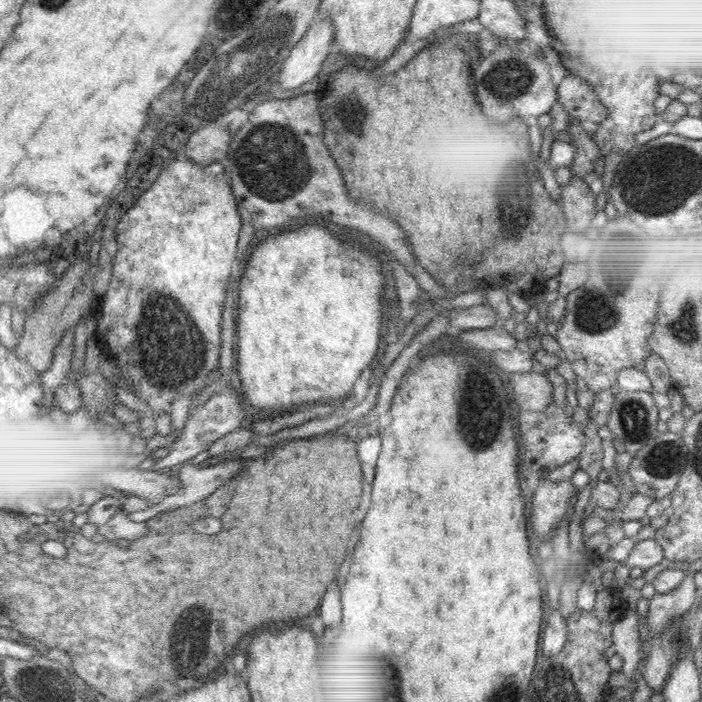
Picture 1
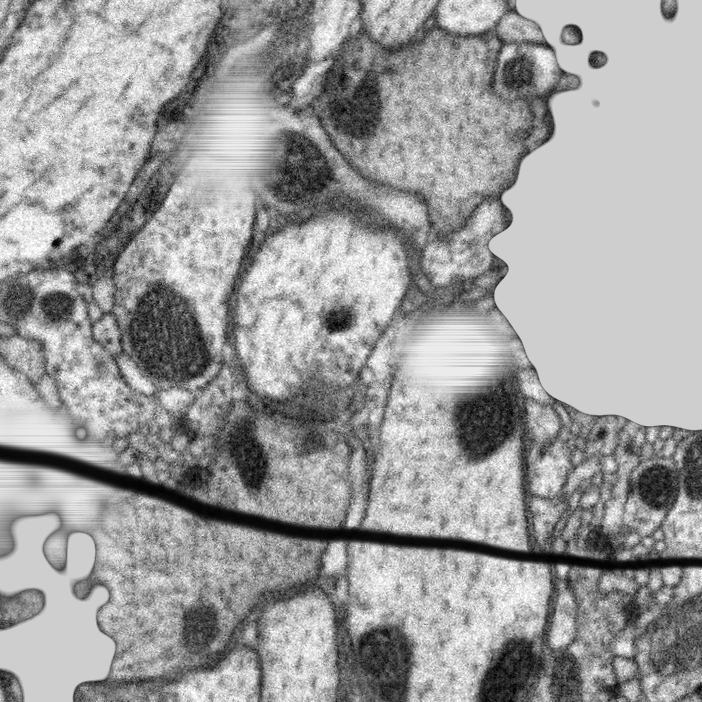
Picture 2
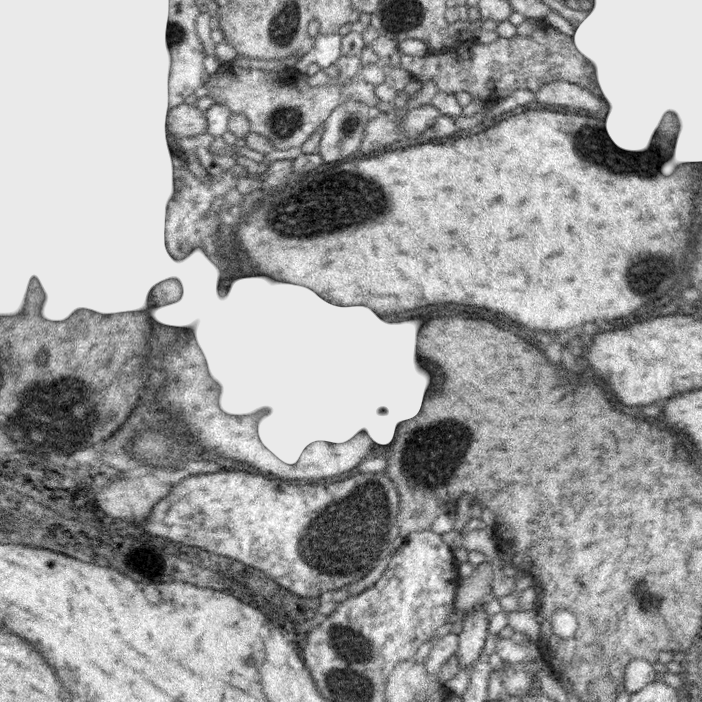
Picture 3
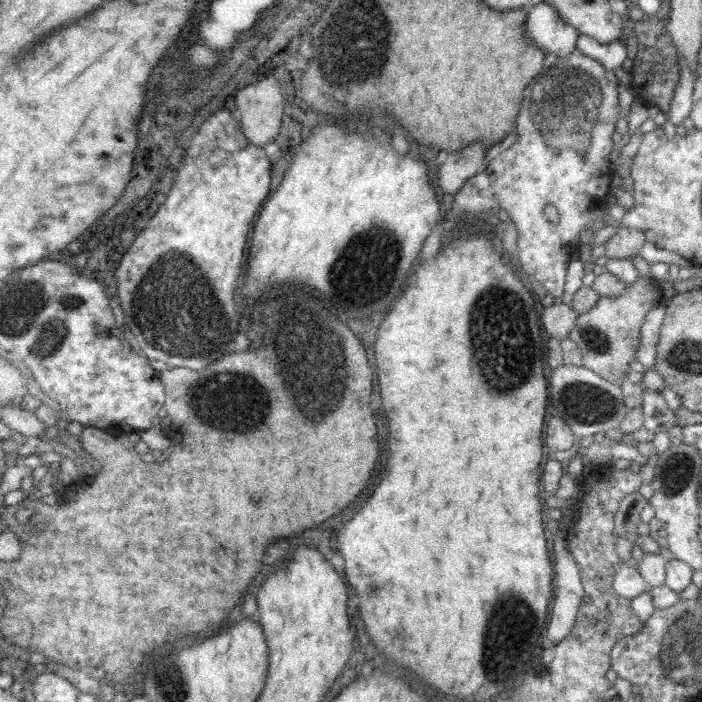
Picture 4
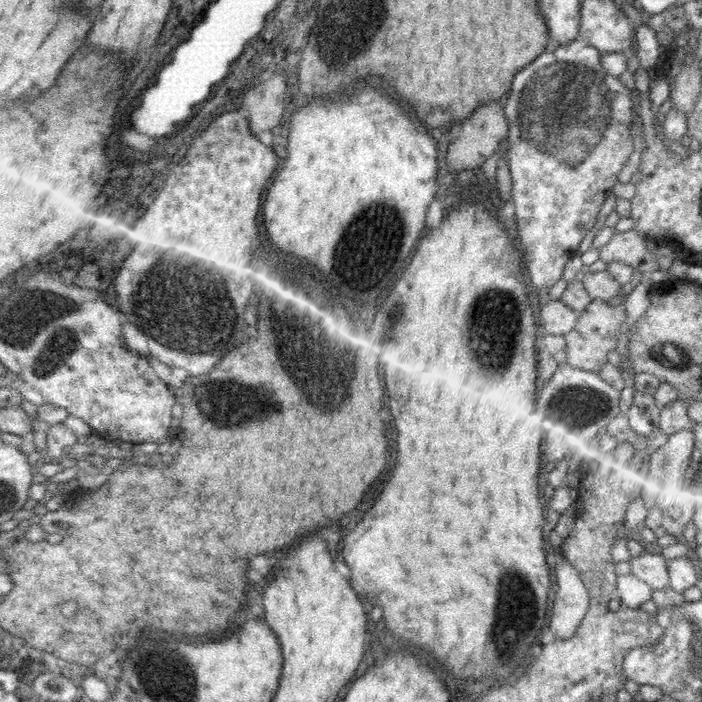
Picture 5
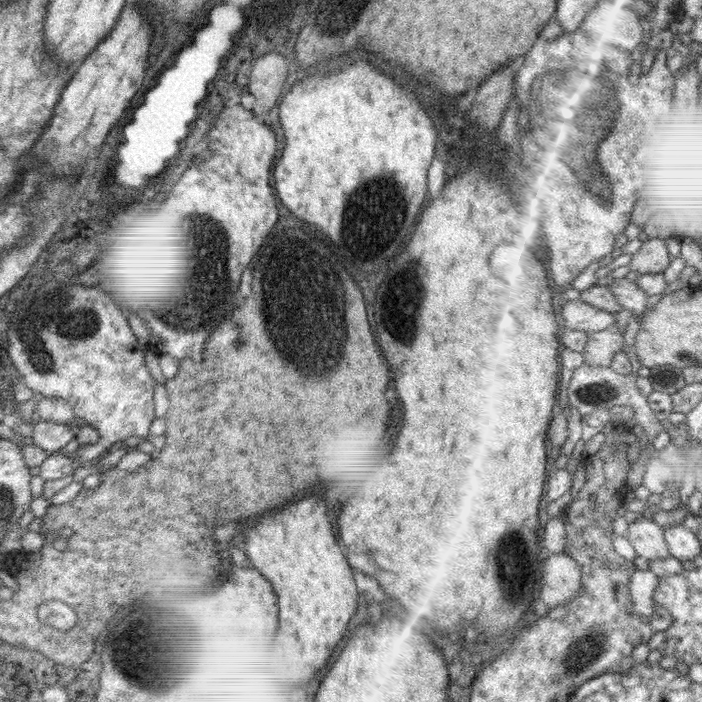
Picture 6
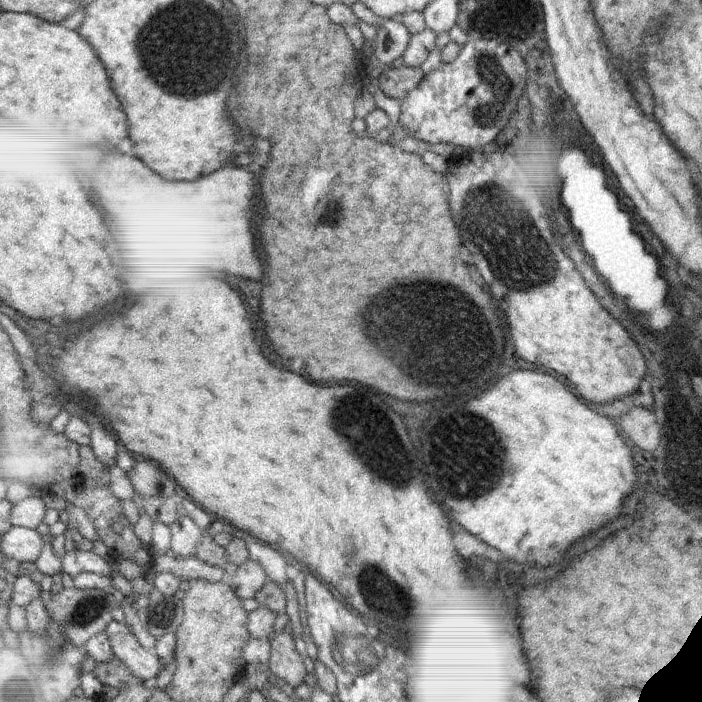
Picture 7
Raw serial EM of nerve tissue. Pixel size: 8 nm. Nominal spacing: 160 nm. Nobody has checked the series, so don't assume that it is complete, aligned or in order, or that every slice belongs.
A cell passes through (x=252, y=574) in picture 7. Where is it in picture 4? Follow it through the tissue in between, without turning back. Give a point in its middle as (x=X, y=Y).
(x=556, y=321)

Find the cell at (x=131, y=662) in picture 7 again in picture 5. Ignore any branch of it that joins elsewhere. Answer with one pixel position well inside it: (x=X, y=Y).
(x=665, y=475)

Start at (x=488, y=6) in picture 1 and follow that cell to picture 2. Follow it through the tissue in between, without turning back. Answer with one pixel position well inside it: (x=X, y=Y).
(x=516, y=27)

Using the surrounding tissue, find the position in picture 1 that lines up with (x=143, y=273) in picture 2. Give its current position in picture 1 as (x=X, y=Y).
(x=142, y=259)

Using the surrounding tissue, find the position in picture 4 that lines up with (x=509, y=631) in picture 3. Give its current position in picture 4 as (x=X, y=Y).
(x=46, y=469)

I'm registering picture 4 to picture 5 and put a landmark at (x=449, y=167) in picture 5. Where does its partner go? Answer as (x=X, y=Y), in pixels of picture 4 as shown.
(x=457, y=170)

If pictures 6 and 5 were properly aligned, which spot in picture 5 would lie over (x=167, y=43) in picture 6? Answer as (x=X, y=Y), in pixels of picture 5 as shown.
(x=169, y=38)

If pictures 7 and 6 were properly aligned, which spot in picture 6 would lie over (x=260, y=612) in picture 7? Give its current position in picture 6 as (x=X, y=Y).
(x=630, y=304)

